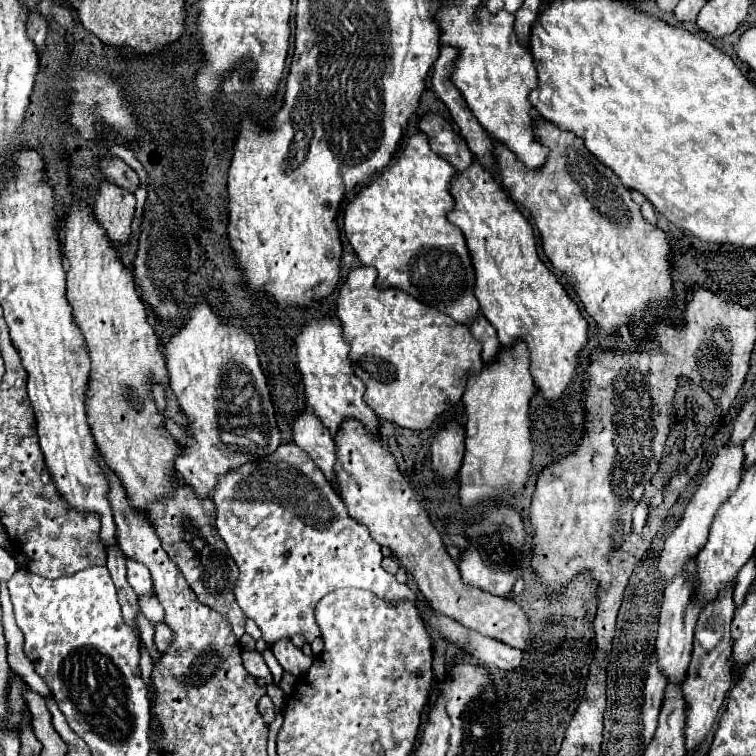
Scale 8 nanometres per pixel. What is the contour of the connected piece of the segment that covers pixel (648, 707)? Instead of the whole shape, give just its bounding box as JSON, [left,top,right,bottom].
[641,655,667,745]

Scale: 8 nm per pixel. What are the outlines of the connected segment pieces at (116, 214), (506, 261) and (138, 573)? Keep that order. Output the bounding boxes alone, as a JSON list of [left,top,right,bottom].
[[93,181,135,241],[449,161,587,401],[127,559,155,597]]

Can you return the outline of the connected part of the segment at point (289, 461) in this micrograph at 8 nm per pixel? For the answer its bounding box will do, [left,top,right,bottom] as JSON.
[213,443,523,671]

